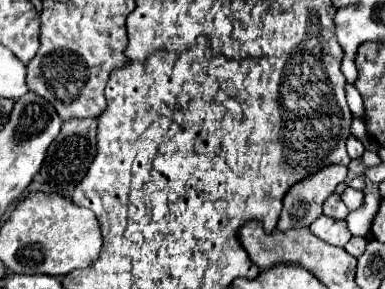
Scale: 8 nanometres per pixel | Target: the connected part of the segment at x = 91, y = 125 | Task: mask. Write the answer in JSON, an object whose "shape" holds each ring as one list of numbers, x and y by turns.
{"shape":[[67,120,61,126,59,136,47,150,47,158,43,168,39,170,37,178,29,186,29,190,43,190,43,192,57,192,61,196,71,196,77,182,83,180,89,164,95,158,95,134,97,134,97,120]]}

